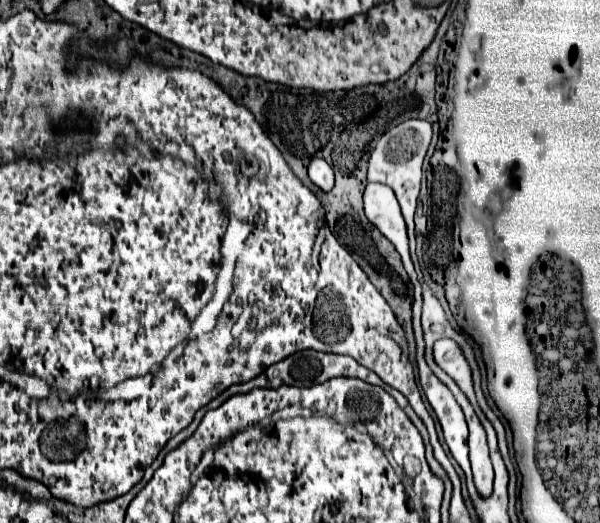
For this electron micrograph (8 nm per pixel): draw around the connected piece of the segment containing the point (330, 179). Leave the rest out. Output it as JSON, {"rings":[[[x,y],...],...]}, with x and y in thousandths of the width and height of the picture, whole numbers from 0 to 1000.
{"rings":[[[520,300],[513,315],[513,337],[530,359],[550,367],[557,359],[557,325],[543,306]]]}

